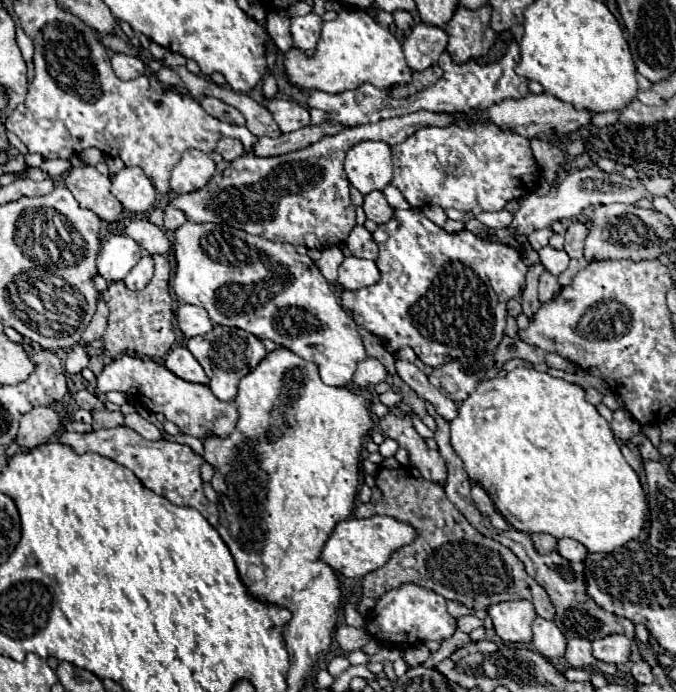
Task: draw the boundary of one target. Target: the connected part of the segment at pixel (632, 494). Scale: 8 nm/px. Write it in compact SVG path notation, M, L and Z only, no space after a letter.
M516 367L516 369L508 371L504 377L494 377L494 379L488 379L488 381L480 381L476 385L474 393L460 403L456 419L450 421L450 433L452 433L452 437L450 437L452 447L454 447L456 455L462 459L466 473L472 479L476 479L478 485L484 491L488 491L488 495L494 501L496 509L504 515L504 519L514 529L524 531L524 533L548 533L548 535L554 535L556 539L570 537L570 539L580 541L590 553L600 553L600 551L610 553L610 551L626 545L628 541L638 539L638 535L642 531L642 525L644 525L644 515L646 515L644 489L640 485L640 479L638 479L636 471L622 457L620 447L616 443L616 437L610 431L608 421L598 413L598 409L592 403L586 401L586 393L584 393L584 389L580 385L568 383L564 379L554 379L552 375L530 369L530 367Z

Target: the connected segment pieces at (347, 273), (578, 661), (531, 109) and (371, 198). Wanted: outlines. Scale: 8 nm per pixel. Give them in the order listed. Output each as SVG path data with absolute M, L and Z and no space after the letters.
M346 257L338 269L338 283L344 289L362 289L370 287L380 279L380 269L374 261L360 257Z
M570 639L566 659L572 667L580 669L592 669L596 665L596 659L592 655L592 643L588 639Z
M530 93L524 99L506 99L506 101L500 101L500 103L492 105L486 111L484 117L488 121L494 121L496 125L502 125L504 129L510 129L518 135L524 135L524 137L532 139L532 137L538 137L538 133L546 133L546 129L558 129L558 133L564 135L564 133L576 131L580 127L590 127L594 115L596 113L590 111L590 109L576 109L572 103L564 103L564 101L560 101L552 95Z
M370 191L366 195L362 207L366 211L366 217L372 219L378 225L388 223L394 217L394 207L388 205L388 201L386 201L386 197L384 197L382 191Z

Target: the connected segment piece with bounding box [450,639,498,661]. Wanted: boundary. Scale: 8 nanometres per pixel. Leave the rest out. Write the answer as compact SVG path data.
M484 639L484 641L468 641L466 645L462 645L462 647L458 647L456 651L452 651L452 653L450 653L450 659L460 661L462 657L466 657L466 655L470 655L470 653L494 653L496 649L498 649L496 643L492 643L492 641L488 641L488 639Z

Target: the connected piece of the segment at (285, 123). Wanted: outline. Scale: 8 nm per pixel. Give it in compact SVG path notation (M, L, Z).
M270 99L268 101L268 111L274 115L274 121L284 133L298 131L306 125L310 125L310 113L306 107L292 103L292 101L282 101L282 99Z

